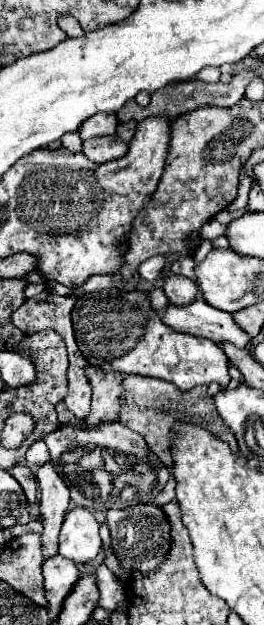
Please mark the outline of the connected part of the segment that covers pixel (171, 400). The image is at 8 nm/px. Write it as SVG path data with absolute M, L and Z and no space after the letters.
M125 376L123 388L125 388L125 394L123 394L123 404L121 404L121 424L139 432L145 438L147 446L167 466L171 466L171 452L169 452L169 438L167 436L169 436L171 424L177 420L201 424L203 428L211 430L215 436L223 438L237 452L237 440L235 440L233 432L225 426L221 416L217 414L215 402L207 394L207 386L197 386L197 388L191 388L189 392L181 392L175 384L169 384L165 380L147 378L147 376Z

